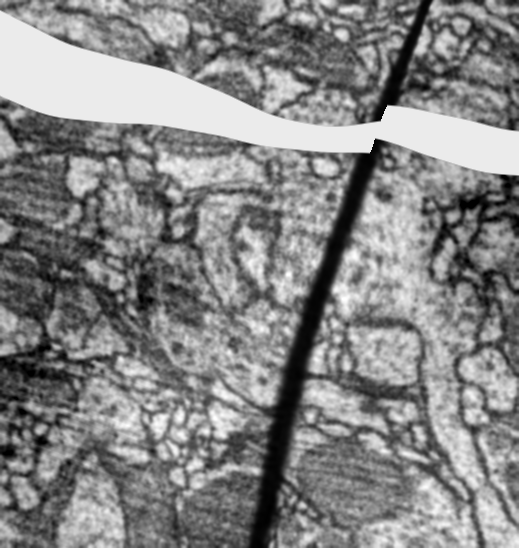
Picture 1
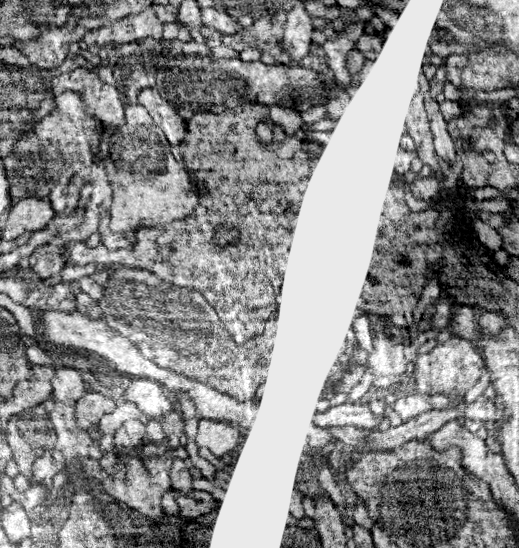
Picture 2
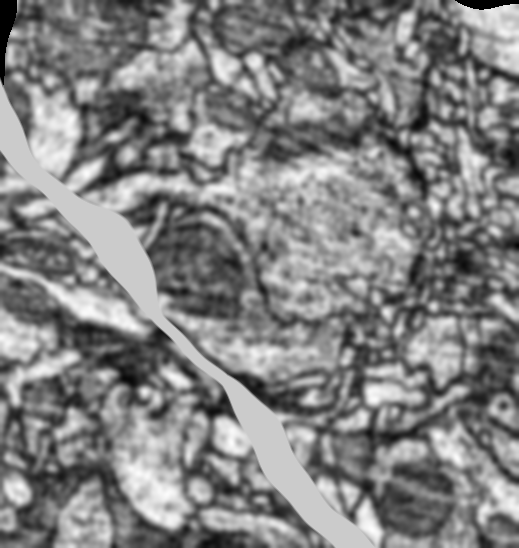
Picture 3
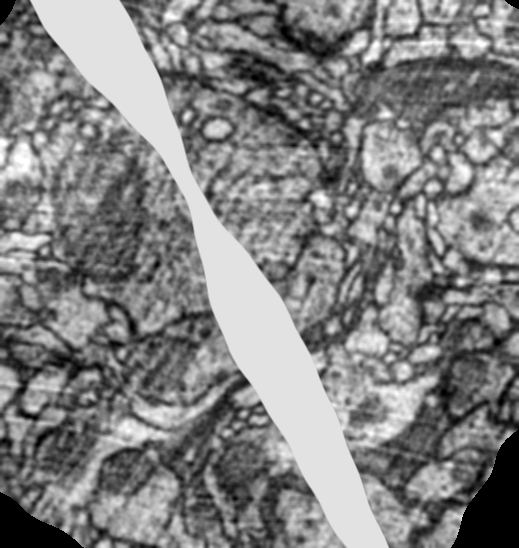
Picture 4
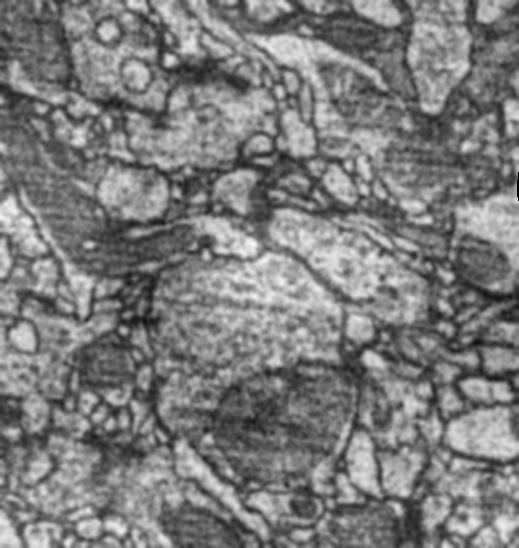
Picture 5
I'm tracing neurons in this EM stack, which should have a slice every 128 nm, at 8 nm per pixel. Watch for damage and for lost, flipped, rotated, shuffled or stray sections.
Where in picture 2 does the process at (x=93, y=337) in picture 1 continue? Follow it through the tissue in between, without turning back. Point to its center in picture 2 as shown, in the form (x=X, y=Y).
(x=33, y=393)

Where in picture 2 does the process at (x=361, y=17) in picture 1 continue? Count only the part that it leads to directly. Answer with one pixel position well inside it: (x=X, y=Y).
(x=229, y=25)

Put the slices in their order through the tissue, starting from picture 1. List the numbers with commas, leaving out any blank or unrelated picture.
1, 2, 3, 4, 5

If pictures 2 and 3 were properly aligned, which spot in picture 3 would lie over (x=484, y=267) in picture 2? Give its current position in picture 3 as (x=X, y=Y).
(x=483, y=257)

